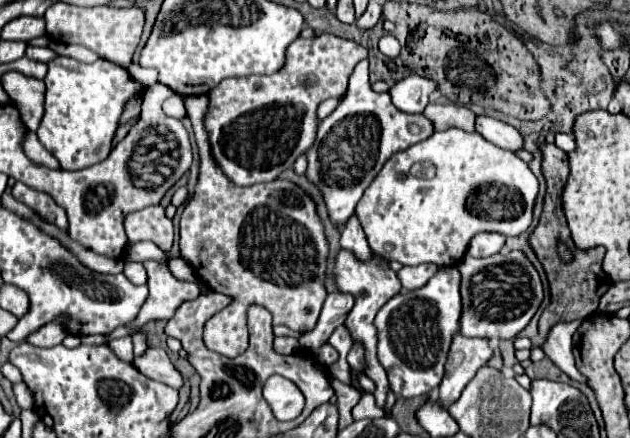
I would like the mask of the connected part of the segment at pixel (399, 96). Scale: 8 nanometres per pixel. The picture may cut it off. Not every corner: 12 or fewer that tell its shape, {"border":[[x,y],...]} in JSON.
{"border":[[409,75],[389,89],[395,107],[423,113],[437,83]]}

